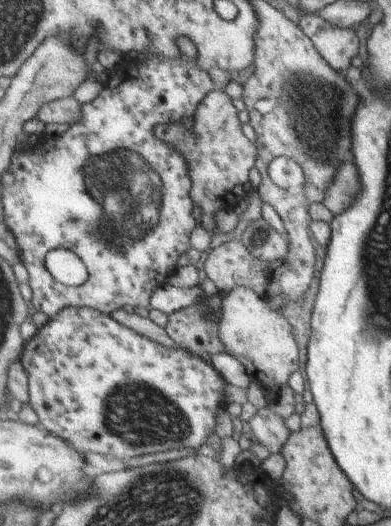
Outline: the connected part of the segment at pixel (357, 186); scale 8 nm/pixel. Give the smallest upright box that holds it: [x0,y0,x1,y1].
[324,162,362,214]

